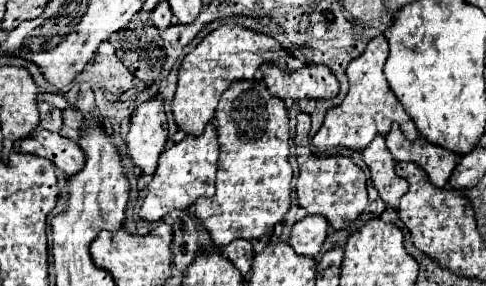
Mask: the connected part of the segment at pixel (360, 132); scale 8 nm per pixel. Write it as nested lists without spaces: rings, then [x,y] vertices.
[[[381,34],[377,38],[371,38],[365,52],[349,62],[349,66],[347,66],[349,92],[339,106],[327,110],[323,126],[313,136],[313,144],[319,152],[325,152],[331,146],[361,150],[375,138],[375,134],[387,134],[391,130],[393,122],[399,122],[403,134],[409,140],[415,140],[419,136],[411,116],[405,112],[405,108],[401,106],[401,102],[397,100],[397,96],[393,94],[393,90],[389,88],[389,84],[385,80],[383,64],[387,60],[387,54],[389,54],[387,38]]]

